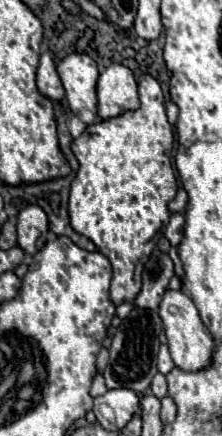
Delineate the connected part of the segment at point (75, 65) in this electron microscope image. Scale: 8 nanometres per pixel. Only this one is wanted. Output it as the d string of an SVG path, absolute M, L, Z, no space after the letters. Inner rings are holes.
M68 54L56 64L56 72L64 84L70 110L84 122L100 122L96 112L96 80L98 66L88 54Z

